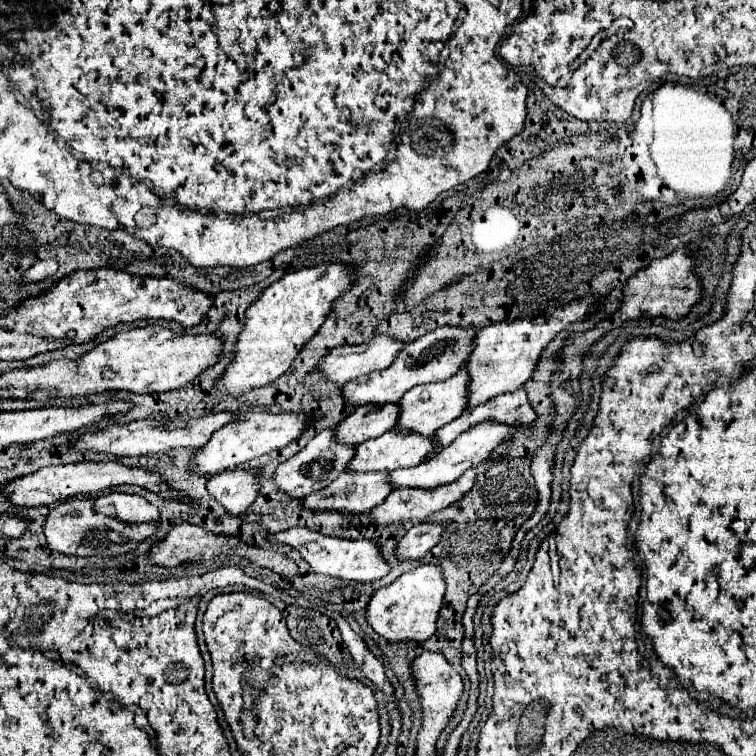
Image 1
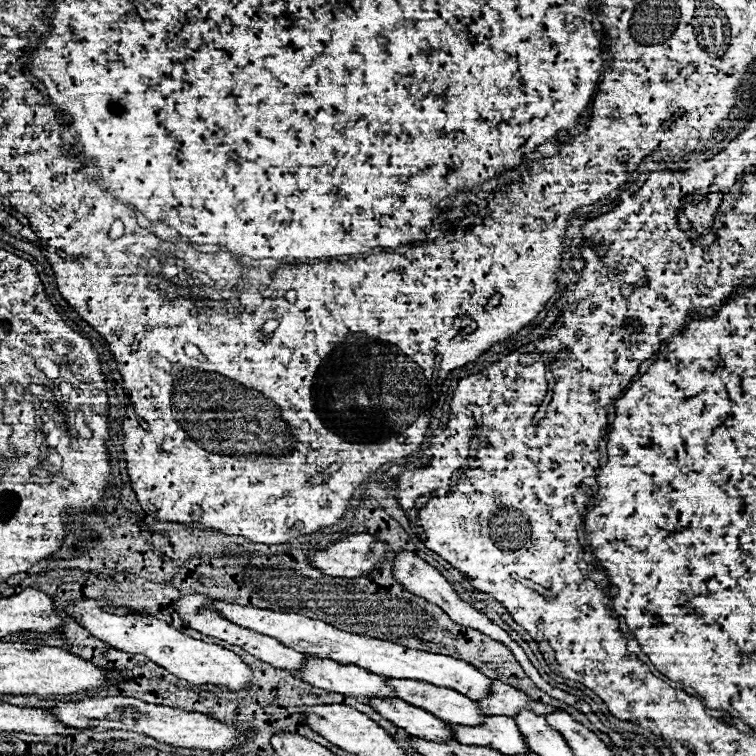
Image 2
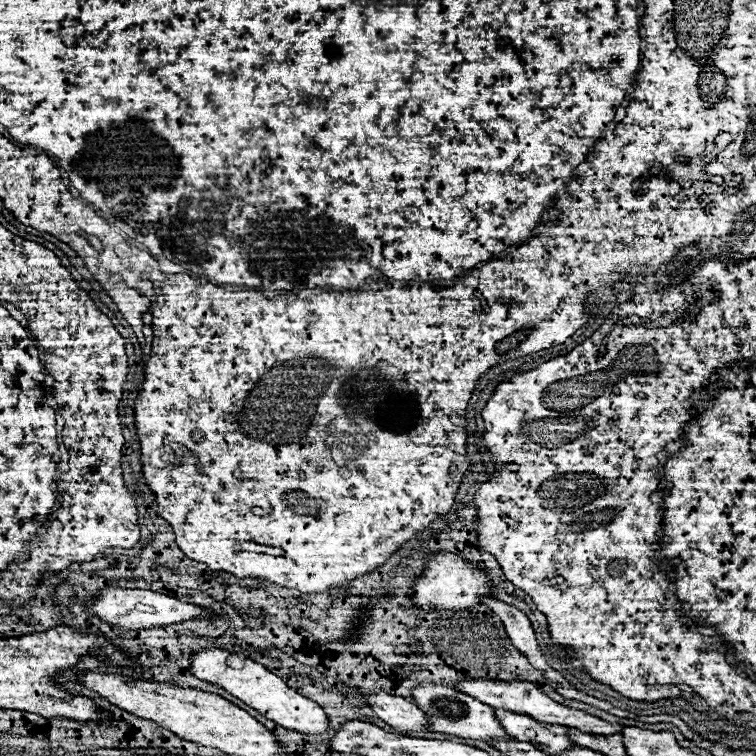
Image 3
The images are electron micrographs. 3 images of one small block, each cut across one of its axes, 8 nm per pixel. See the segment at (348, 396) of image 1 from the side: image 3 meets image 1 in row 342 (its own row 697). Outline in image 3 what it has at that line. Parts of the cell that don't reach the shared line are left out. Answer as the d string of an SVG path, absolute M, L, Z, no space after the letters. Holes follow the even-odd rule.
M418 684L412 688L410 698L428 714L428 730L430 732L444 732L458 738L474 738L474 740L490 740L490 738L504 738L508 740L508 734L502 730L502 726L496 722L494 710L480 700L456 692L450 686L436 686L436 684Z

